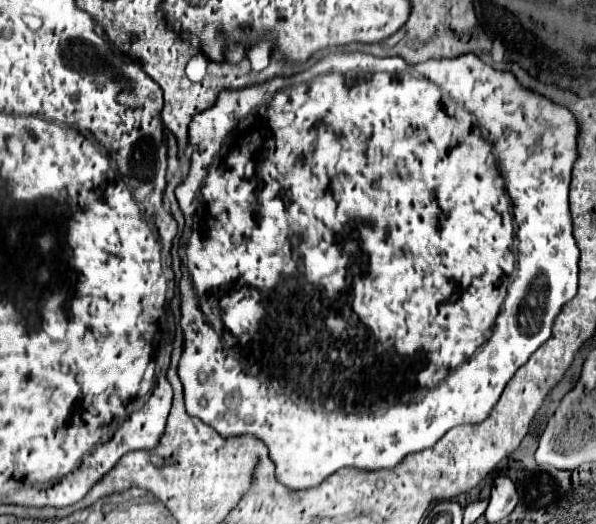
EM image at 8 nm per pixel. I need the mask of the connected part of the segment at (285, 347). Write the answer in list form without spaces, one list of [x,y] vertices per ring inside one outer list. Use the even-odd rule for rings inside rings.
[[[362,52],[335,53],[328,54],[314,66],[324,66],[330,72],[318,74],[308,84],[304,84],[304,72],[300,72],[298,76],[292,78],[292,80],[298,78],[298,82],[302,82],[294,84],[296,86],[294,96],[292,96],[292,86],[284,86],[286,80],[276,78],[260,86],[248,86],[242,90],[224,90],[212,108],[196,114],[196,118],[192,118],[188,128],[190,146],[194,150],[192,166],[188,178],[176,188],[176,198],[185,218],[192,219],[192,223],[186,225],[192,234],[181,237],[182,245],[178,250],[182,270],[180,324],[184,330],[184,354],[180,358],[178,376],[184,384],[186,410],[190,416],[196,416],[204,424],[212,426],[224,438],[240,434],[252,434],[260,438],[268,446],[270,458],[276,464],[276,478],[292,490],[318,486],[330,474],[348,466],[368,468],[368,470],[392,468],[404,456],[432,448],[450,428],[460,424],[482,422],[494,408],[504,386],[516,374],[516,370],[522,364],[526,364],[528,358],[550,338],[552,322],[562,310],[562,306],[576,296],[578,254],[580,254],[576,240],[572,236],[572,220],[568,210],[570,170],[578,154],[576,152],[578,124],[566,108],[530,90],[524,90],[516,82],[514,74],[490,68],[480,58],[476,58],[476,54],[464,54],[440,62],[430,60],[424,64],[410,66],[402,58],[378,58]],[[268,98],[270,102],[266,106],[252,110],[252,106],[260,106],[260,102],[266,102]],[[452,98],[458,104],[462,104],[470,114],[464,114],[464,110],[460,110],[460,106],[456,106]],[[476,124],[486,132],[486,140],[482,142]],[[494,144],[496,144],[498,166],[494,162],[494,152],[492,152]],[[198,194],[200,194],[200,210],[196,210],[196,205],[193,203],[193,200],[198,200]],[[198,298],[200,306],[196,306]],[[224,348],[238,362],[228,358],[224,354]]]

